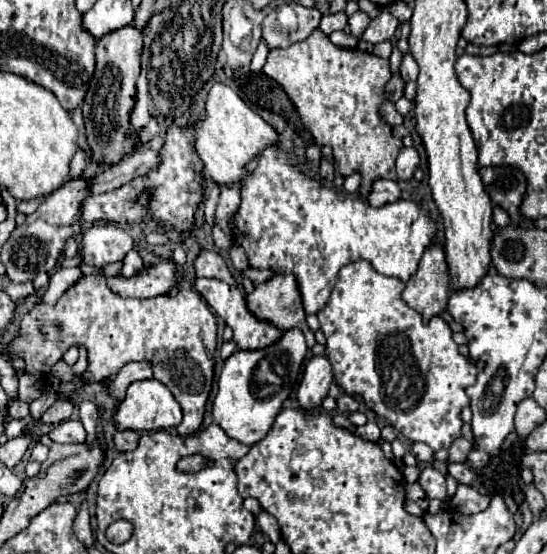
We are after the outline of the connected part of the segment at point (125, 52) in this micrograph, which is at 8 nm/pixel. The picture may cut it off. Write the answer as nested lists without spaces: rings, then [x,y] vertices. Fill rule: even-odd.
[[[134,25],[110,31],[96,41],[96,71],[82,105],[86,137],[96,163],[114,165],[134,151],[134,143],[126,139],[126,131],[130,131],[130,107],[134,107],[134,83],[140,75],[140,55],[142,31]]]

